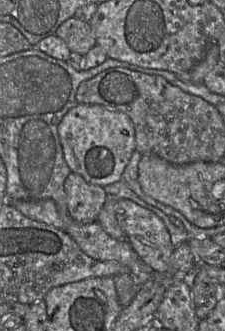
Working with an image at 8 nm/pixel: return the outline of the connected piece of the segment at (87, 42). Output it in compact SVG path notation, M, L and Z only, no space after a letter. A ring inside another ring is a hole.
M75 17L65 20L56 30L55 36L61 38L71 52L86 55L96 45L89 22Z

